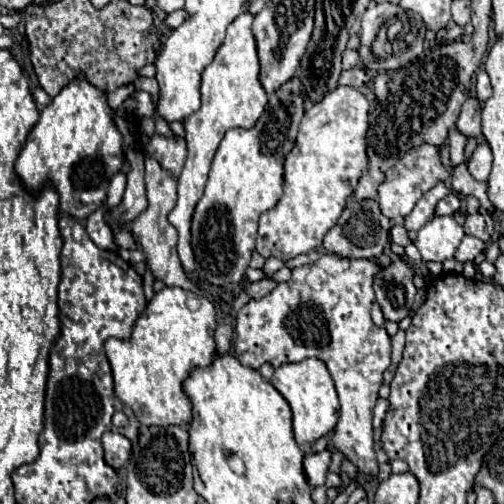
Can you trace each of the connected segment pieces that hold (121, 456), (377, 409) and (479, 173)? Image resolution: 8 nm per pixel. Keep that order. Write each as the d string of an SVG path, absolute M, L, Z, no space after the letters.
M107 431L101 441L103 441L107 465L111 465L113 469L121 469L123 463L127 461L127 457L129 457L129 453L131 453L129 439L125 435L121 435L121 433Z
M379 399L377 405L373 407L373 427L375 429L379 429L383 425L383 419L387 415L387 407L389 407L387 399Z
M481 143L469 161L465 161L469 173L477 179L477 181L487 181L489 173L491 173L491 165L493 165L493 155L491 155L491 149L487 143Z

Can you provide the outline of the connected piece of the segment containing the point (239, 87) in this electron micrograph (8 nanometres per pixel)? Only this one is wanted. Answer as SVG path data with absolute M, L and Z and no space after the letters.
M247 11L239 15L229 27L223 45L219 47L213 63L203 71L201 81L201 107L199 111L191 113L187 119L183 119L185 127L185 141L187 141L187 161L179 175L179 199L175 209L169 213L169 223L179 233L179 259L187 273L195 271L195 259L191 249L191 217L195 213L195 205L199 197L203 195L203 187L207 183L207 173L213 161L213 155L223 139L223 135L229 129L243 127L251 129L259 117L265 111L265 105L269 103L267 91L263 91L263 85L259 81L259 59L255 49L255 37L251 33L251 21L253 15Z

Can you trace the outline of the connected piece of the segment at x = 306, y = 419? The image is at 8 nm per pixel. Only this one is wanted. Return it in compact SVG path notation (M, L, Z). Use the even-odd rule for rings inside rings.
M305 359L301 363L287 363L275 369L271 385L287 399L293 409L293 433L297 443L315 443L319 437L335 429L339 417L339 401L327 365L321 359Z

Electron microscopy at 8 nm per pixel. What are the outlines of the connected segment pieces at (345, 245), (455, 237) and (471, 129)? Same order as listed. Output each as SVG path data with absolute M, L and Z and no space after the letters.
M355 199L347 201L349 205L343 209L335 227L325 235L323 247L345 259L379 259L383 255L385 245L389 245L389 229L391 221L381 213L379 203L375 199Z
M435 217L417 231L413 243L425 261L447 261L453 259L463 235L463 227L453 217Z
M467 97L463 107L461 107L461 115L457 119L457 129L463 135L473 135L477 141L483 141L481 135L481 115L479 115L479 99L475 97Z

